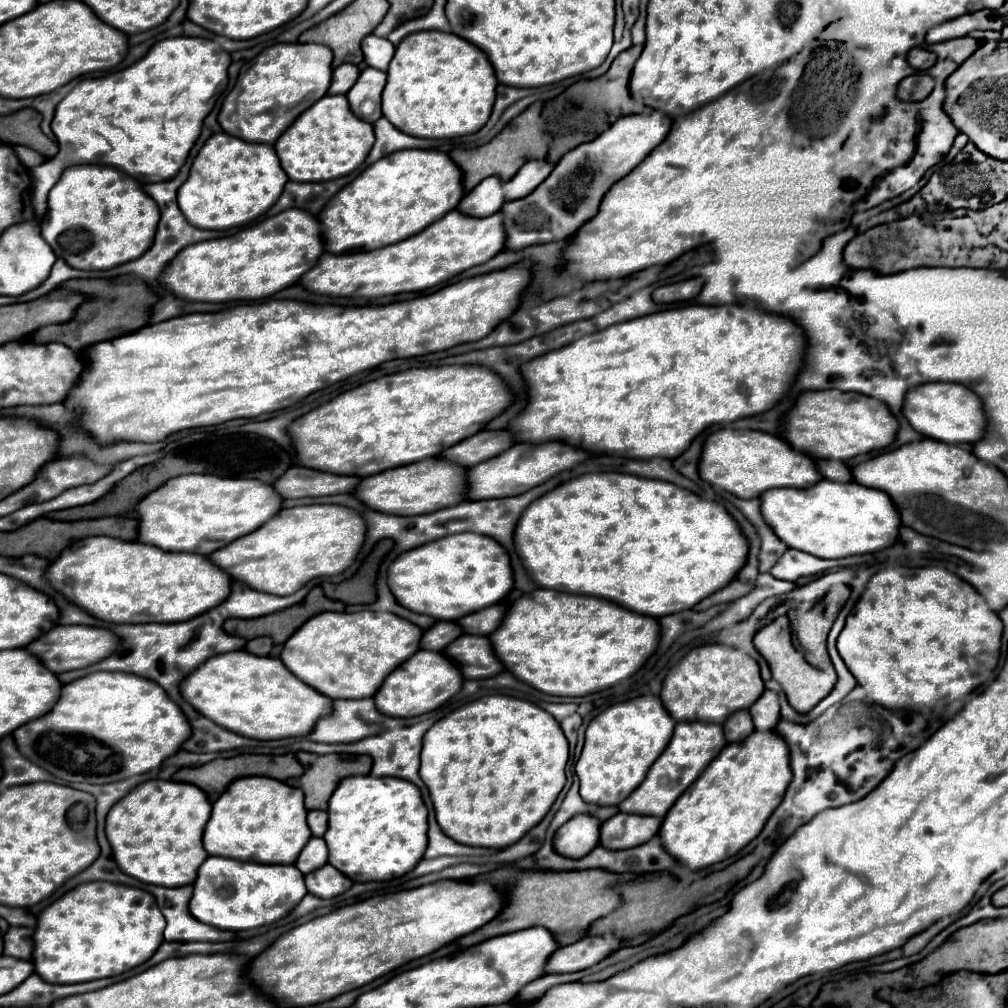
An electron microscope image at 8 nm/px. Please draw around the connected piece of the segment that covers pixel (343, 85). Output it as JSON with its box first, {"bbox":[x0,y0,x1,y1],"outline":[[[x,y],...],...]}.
{"bbox":[328,64,360,94],"outline":[[[354,64],[338,66],[334,70],[334,78],[328,88],[328,94],[346,94],[352,88],[352,84],[358,80],[358,76],[360,76],[358,66],[354,66]]]}

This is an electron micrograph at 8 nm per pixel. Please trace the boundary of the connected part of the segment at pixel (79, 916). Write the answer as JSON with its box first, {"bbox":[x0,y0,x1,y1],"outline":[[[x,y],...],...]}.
{"bbox":[32,882,166,984],"outline":[[[112,882],[80,884],[74,890],[66,892],[56,902],[52,902],[48,908],[44,908],[42,914],[38,916],[36,930],[32,936],[34,972],[50,984],[76,984],[122,974],[138,964],[144,964],[158,950],[158,946],[164,942],[162,938],[164,928],[166,920],[158,910],[156,900],[148,892]]]}

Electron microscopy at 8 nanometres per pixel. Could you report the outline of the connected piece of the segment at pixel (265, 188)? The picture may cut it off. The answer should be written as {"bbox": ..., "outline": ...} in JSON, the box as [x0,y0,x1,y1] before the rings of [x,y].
{"bbox":[178,132,288,230],"outline":[[[226,132],[212,134],[198,156],[194,158],[194,164],[190,168],[188,180],[178,190],[178,206],[188,218],[190,224],[196,224],[196,228],[204,230],[230,230],[238,226],[246,226],[258,216],[262,216],[282,194],[284,184],[288,182],[286,172],[280,168],[280,160],[270,144],[256,144],[256,142],[244,142],[240,138],[234,138]]]}

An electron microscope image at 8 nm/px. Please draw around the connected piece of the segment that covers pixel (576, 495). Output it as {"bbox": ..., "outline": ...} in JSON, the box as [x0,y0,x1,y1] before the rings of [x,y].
{"bbox":[514,472,748,618],"outline":[[[620,472],[582,474],[566,484],[560,484],[552,492],[546,492],[542,498],[534,500],[528,506],[528,512],[524,512],[520,516],[516,534],[514,534],[514,542],[516,542],[518,556],[522,558],[530,578],[534,582],[538,582],[542,588],[552,588],[552,590],[560,590],[560,592],[568,592],[568,594],[586,594],[586,596],[606,598],[632,612],[640,612],[644,616],[654,616],[654,618],[662,618],[668,614],[676,614],[676,612],[694,608],[704,598],[708,598],[714,592],[718,592],[720,588],[728,586],[738,576],[738,572],[746,566],[746,560],[748,560],[748,538],[744,536],[738,522],[728,514],[728,510],[722,504],[696,496],[694,492],[690,492],[678,484],[672,484],[672,482],[650,480],[650,478],[640,478],[634,474],[620,474]]]}

